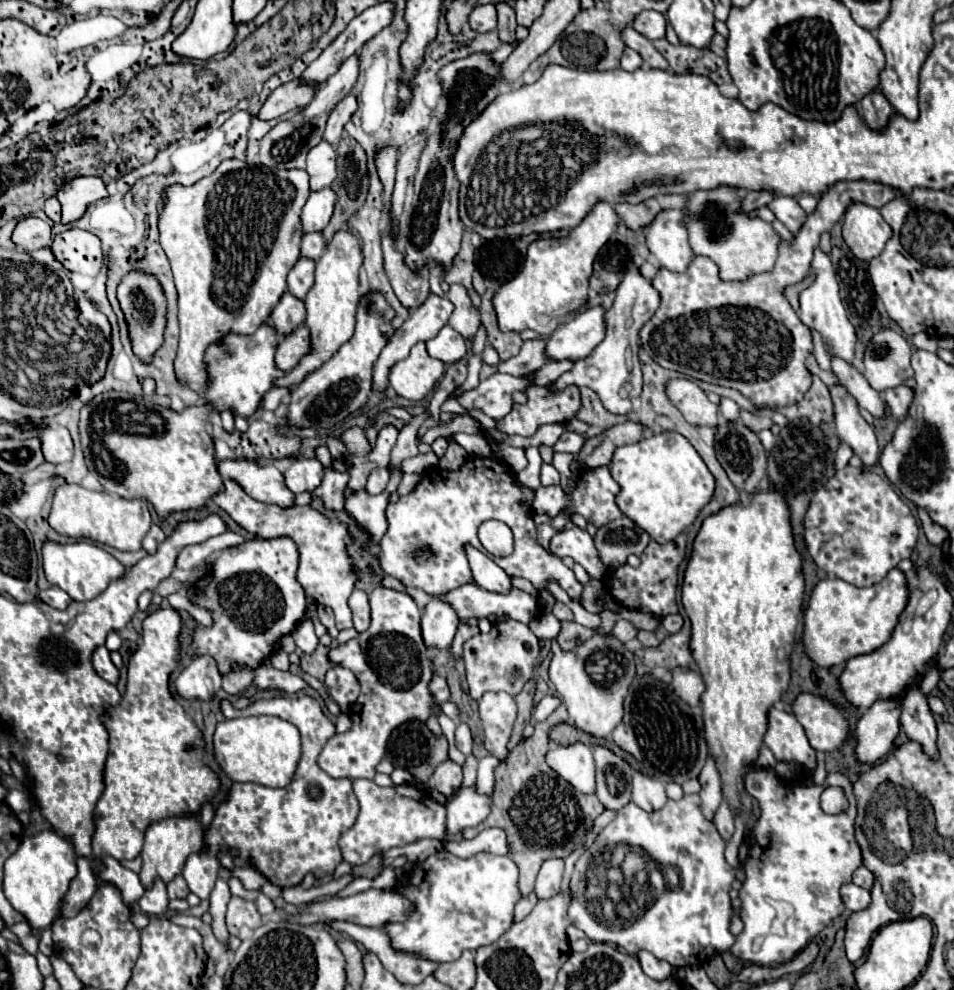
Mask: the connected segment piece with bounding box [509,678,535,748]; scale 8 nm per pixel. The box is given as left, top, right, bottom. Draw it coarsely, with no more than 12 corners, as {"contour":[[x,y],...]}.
{"contour":[[531,678],[515,696],[519,714],[513,728],[513,748],[531,720],[535,680]]}

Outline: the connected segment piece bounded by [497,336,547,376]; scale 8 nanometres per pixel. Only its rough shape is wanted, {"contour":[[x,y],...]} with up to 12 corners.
{"contour":[[547,338],[527,340],[497,372],[527,376],[545,364]]}

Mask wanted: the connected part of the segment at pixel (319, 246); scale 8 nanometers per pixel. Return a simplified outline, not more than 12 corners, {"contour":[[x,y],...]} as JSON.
{"contour":[[311,232],[303,238],[301,256],[319,260],[325,250],[323,236]]}

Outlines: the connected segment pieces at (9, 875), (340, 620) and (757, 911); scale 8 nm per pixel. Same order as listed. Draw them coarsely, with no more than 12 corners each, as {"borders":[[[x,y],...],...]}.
{"borders":[[[53,830],[7,858],[3,892],[39,934],[59,916],[77,866]],[[235,480],[213,502],[243,530],[297,544],[297,582],[351,628],[357,574],[345,522],[279,508]],[[745,776],[759,800],[739,890],[741,960],[779,966],[845,910],[861,866],[823,786]]]}

